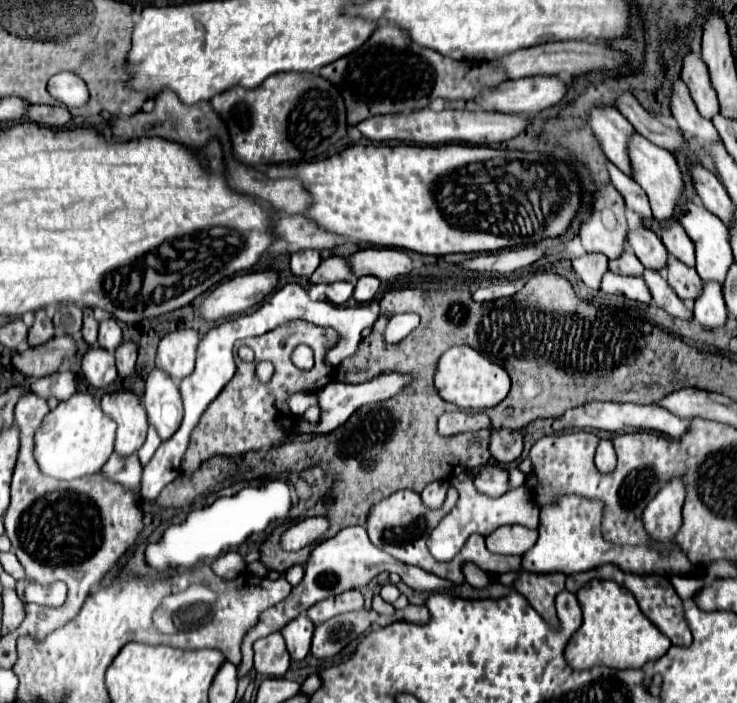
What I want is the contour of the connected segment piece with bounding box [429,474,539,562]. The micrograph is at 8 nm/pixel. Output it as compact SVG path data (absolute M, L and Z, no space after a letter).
M459 474L457 478L453 478L451 484L459 490L459 502L439 522L439 526L429 536L429 552L438 561L452 560L463 548L471 534L487 536L493 530L497 530L499 526L503 526L503 524L521 524L521 526L527 526L527 528L537 528L539 526L539 506L535 504L531 490L525 488L525 486L509 490L507 494L503 494L499 498L489 498L489 496L479 494L475 490L473 478L469 474Z

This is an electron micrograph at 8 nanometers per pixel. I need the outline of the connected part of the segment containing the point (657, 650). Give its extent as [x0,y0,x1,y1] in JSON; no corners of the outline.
[565,580,669,670]

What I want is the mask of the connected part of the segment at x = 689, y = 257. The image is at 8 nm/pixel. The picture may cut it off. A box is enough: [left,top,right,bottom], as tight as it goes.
[659,220,695,266]

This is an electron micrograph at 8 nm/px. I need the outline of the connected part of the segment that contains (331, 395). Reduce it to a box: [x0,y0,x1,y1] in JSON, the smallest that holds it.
[293,372,413,436]

